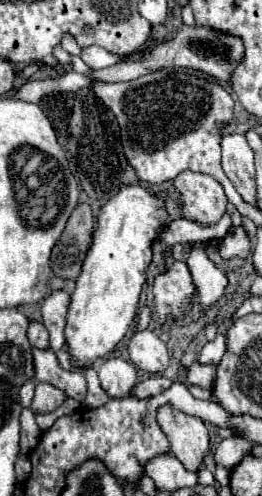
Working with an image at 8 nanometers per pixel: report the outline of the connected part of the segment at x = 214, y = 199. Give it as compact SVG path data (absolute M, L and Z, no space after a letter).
M181 171L171 179L181 195L183 219L189 219L201 227L213 227L221 213L227 209L227 197L223 185L211 175L197 171Z

